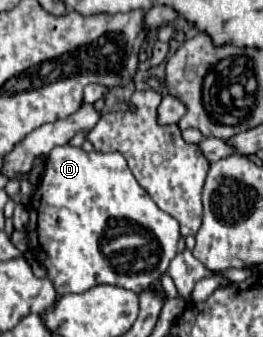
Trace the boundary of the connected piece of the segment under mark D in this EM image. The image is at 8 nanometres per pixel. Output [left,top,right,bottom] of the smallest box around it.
[26,144,180,296]

